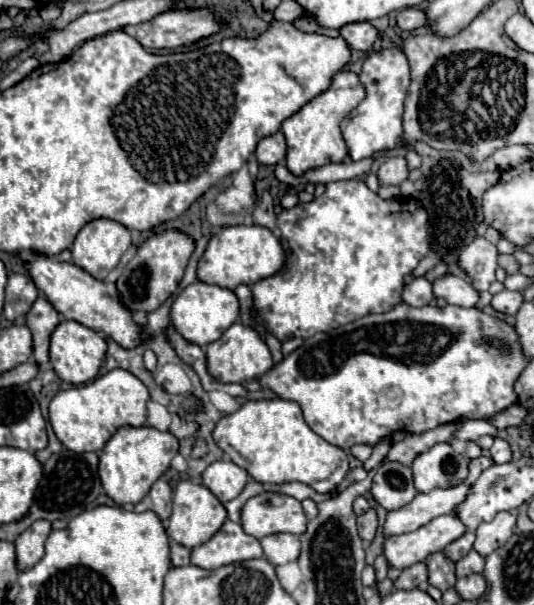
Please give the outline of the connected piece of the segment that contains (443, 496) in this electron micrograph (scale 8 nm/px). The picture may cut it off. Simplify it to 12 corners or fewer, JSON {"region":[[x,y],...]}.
{"region":[[469,485],[415,495],[387,511],[383,535],[403,535],[453,513]]}

